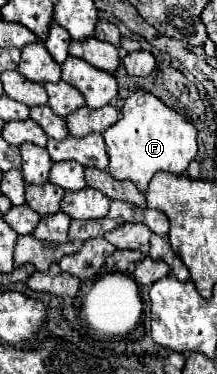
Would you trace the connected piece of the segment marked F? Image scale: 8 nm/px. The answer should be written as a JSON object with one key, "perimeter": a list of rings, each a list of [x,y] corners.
{"perimeter":[[[137,90],[125,100],[121,118],[103,132],[103,138],[109,154],[109,174],[117,180],[131,180],[143,194],[157,172],[167,170],[183,174],[189,162],[197,156],[195,126],[173,108],[167,108],[159,98],[143,90]]]}

